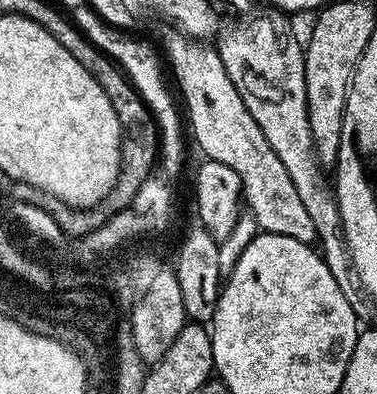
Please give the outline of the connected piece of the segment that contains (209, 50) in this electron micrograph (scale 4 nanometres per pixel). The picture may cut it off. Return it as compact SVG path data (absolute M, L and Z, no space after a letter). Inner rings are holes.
M179 32L173 35L168 42L168 58L172 61L172 74L180 85L180 94L184 97L187 125L188 122L192 125L192 134L204 153L203 157L226 164L226 168L234 168L234 172L238 172L243 201L263 233L315 243L314 224L294 188L294 180L290 180L282 160L274 156L274 148L266 144L266 136L262 136L262 128L254 124L250 108L242 104L238 88L230 84L230 76L226 76L226 64L222 64L219 49Z

